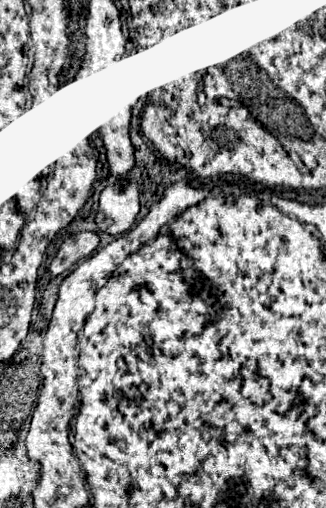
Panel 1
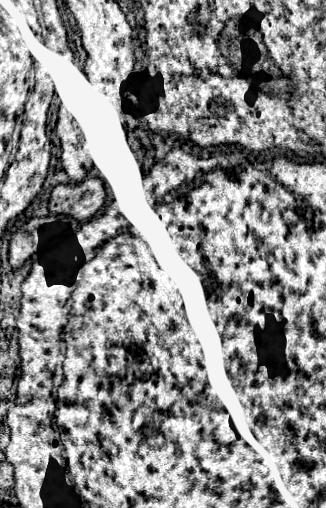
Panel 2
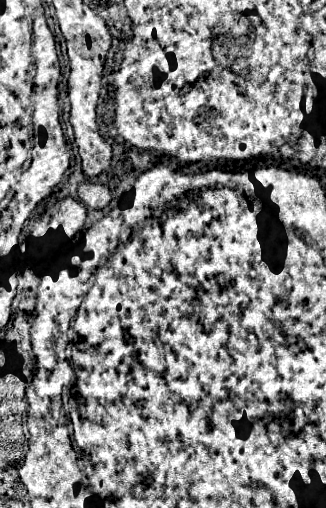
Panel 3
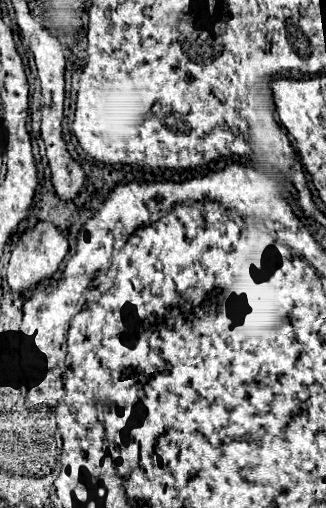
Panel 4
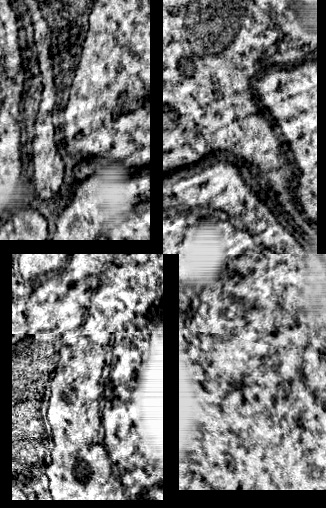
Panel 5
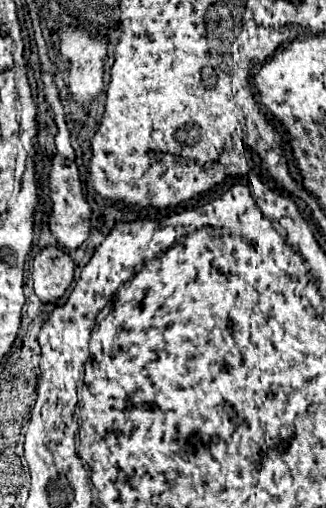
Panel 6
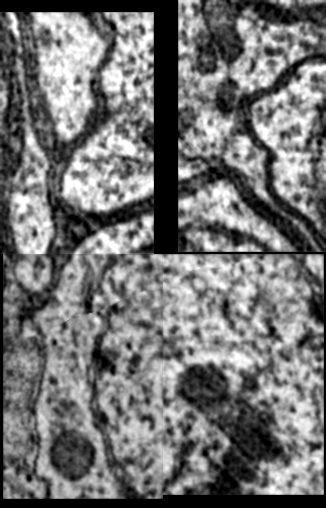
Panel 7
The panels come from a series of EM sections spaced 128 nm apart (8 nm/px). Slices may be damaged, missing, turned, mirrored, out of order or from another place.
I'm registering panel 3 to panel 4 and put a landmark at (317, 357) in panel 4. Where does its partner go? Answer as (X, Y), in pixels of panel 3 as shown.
(289, 376)

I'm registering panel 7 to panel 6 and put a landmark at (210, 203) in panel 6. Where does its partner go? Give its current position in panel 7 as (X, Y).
(205, 190)

